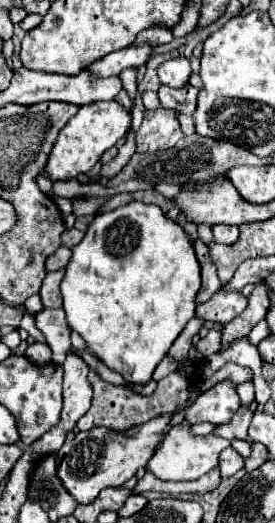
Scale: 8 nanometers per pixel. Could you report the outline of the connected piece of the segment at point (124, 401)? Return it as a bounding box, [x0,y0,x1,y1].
[77,371,189,431]

